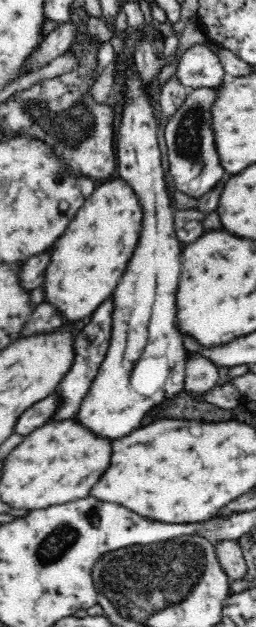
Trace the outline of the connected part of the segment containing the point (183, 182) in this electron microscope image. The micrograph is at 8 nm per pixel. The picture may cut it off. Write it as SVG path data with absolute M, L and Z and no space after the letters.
M217 87L190 90L181 108L165 125L164 137L167 145L167 160L169 160L169 175L175 190L191 199L198 200L211 192L215 186L221 184L221 178L225 174L215 150L215 138L213 138L209 114L217 90Z

